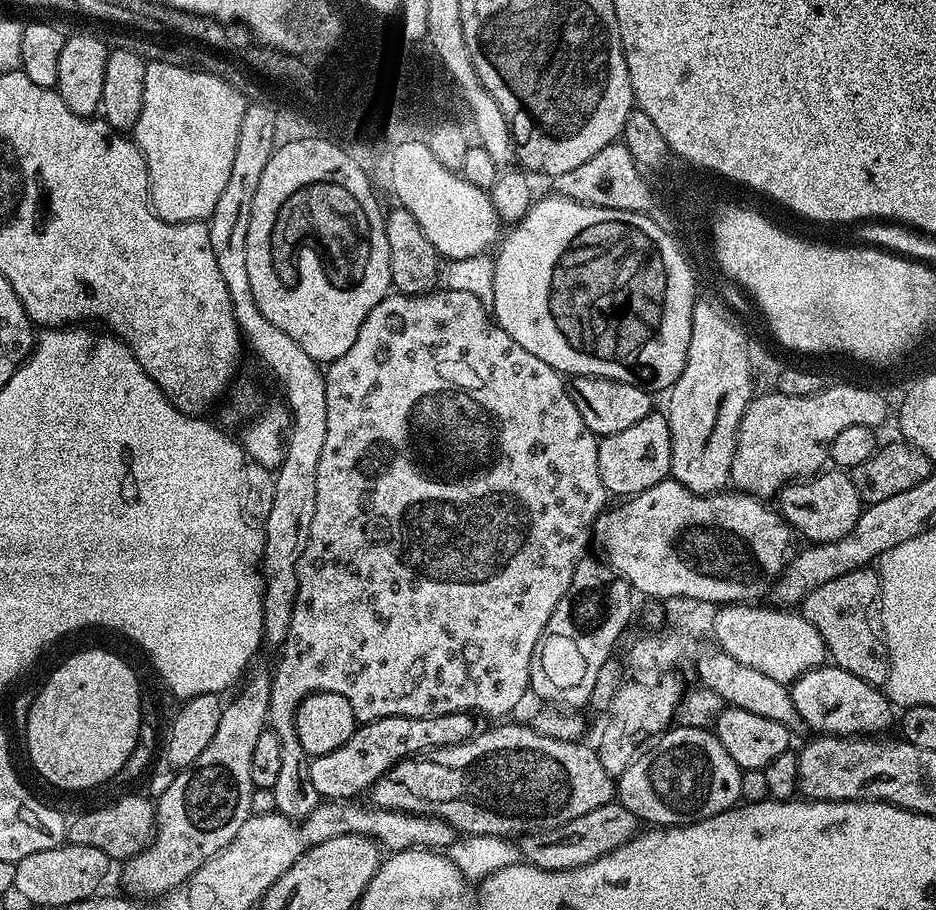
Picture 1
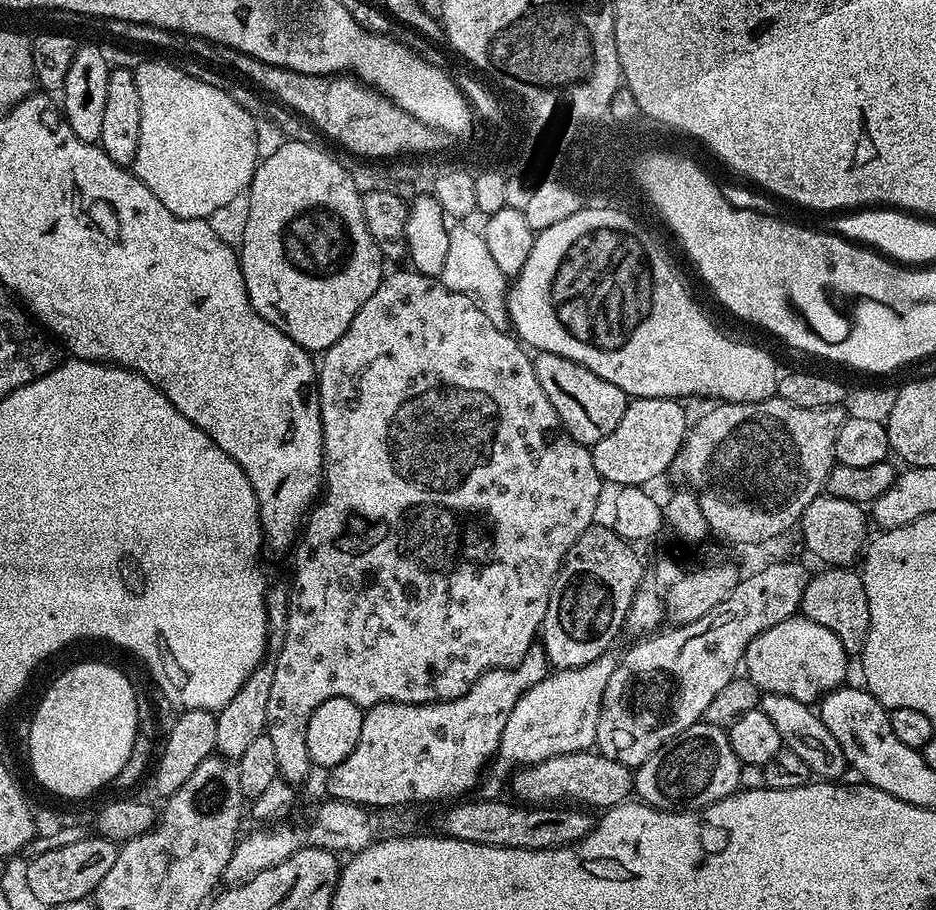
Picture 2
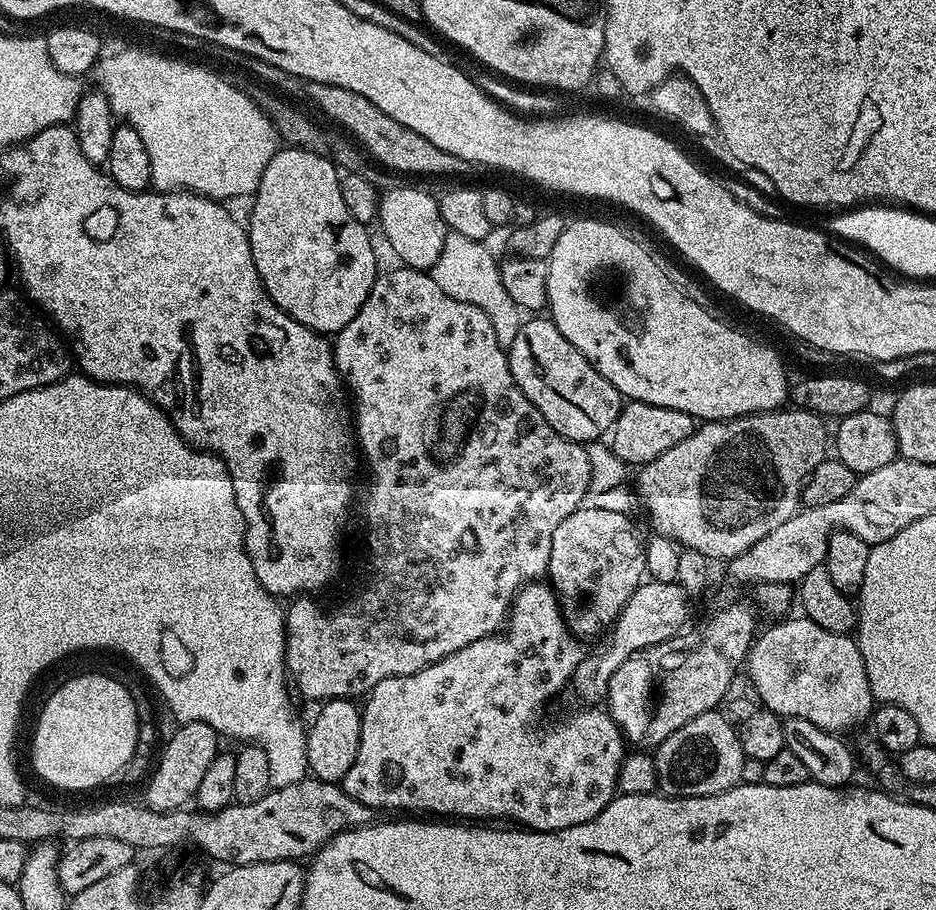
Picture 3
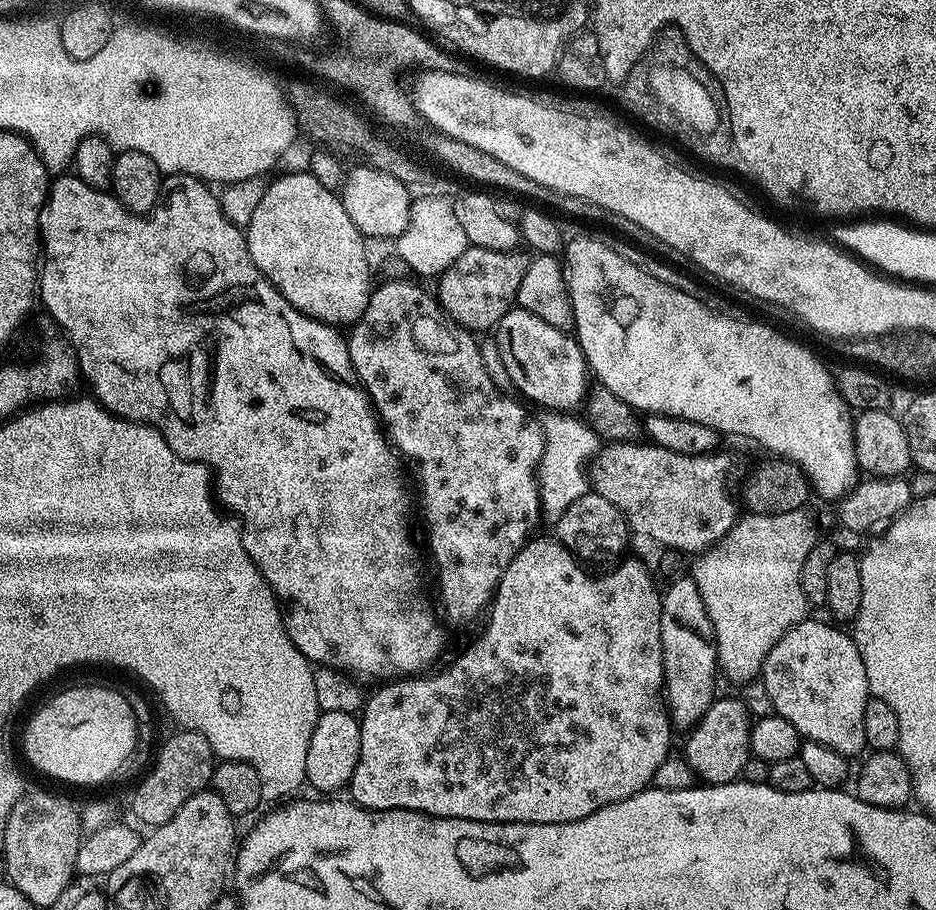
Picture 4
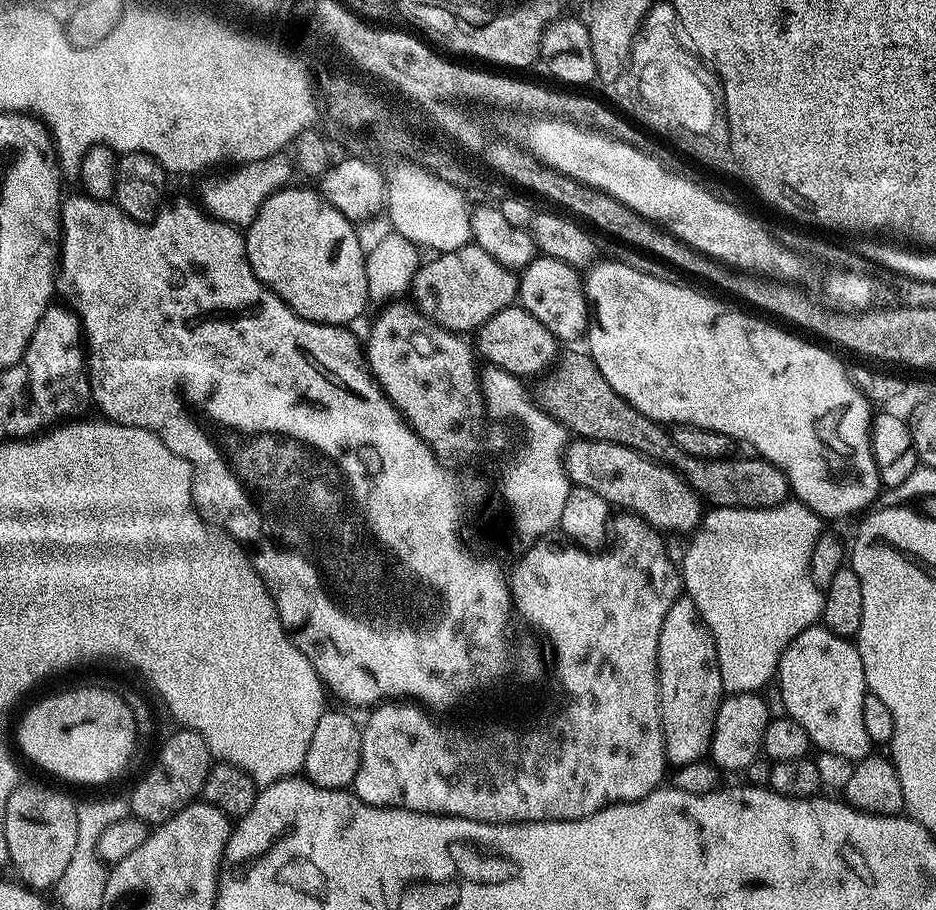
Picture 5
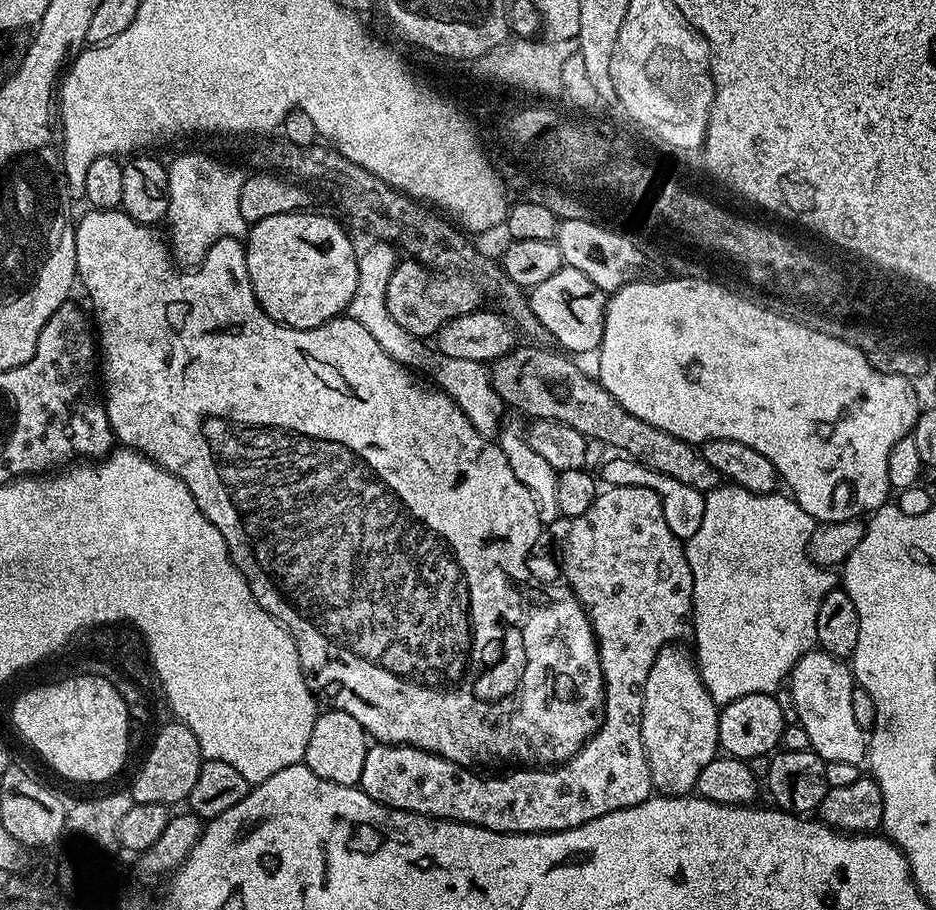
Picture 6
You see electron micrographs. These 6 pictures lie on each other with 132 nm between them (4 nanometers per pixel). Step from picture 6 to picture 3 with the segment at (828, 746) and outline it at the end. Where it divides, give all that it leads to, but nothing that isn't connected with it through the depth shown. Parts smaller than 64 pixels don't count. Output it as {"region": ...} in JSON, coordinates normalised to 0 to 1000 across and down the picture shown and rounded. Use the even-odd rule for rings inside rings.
{"region":[[[862,679],[842,680],[826,685],[829,687],[817,695],[815,691],[799,715],[797,740],[810,758],[813,775],[834,789],[861,789],[861,793],[894,807],[902,807],[918,791],[926,792],[934,766],[913,702],[878,692]]]}

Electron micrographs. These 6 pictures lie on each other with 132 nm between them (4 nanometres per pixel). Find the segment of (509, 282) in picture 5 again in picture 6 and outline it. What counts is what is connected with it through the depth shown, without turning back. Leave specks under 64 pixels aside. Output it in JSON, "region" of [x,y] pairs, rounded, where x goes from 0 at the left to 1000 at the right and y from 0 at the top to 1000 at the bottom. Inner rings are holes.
{"region":[[[432,284],[424,289],[412,316],[412,336],[425,357],[438,368],[465,370],[474,357],[494,345],[502,345],[514,337],[513,312],[495,303],[491,297],[464,297],[444,284]]]}

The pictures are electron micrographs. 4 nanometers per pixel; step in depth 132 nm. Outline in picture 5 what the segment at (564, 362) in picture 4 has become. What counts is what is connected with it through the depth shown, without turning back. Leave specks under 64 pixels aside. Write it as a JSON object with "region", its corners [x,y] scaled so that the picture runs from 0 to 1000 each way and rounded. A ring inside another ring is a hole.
{"region":[[[548,336],[528,345],[507,366],[506,382],[510,388],[518,391],[522,401],[530,401],[541,405],[545,411],[557,415],[573,415],[578,412],[595,395],[596,375],[593,369],[571,349],[560,338]]]}

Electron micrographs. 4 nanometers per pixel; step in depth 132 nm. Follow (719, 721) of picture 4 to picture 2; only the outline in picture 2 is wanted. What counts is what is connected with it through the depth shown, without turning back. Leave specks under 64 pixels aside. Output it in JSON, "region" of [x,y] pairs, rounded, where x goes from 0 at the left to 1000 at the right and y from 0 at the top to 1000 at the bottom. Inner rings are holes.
{"region":[[[749,793],[724,805],[715,818],[707,819],[693,835],[678,845],[677,870],[696,888],[752,888],[755,884],[781,875],[791,866],[791,844],[791,834],[780,820],[777,803],[765,797]]]}

